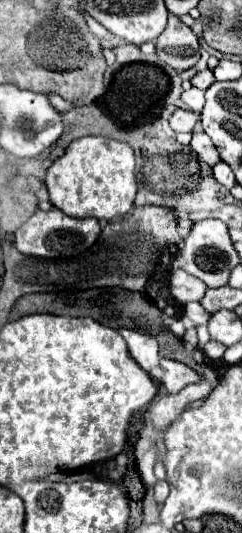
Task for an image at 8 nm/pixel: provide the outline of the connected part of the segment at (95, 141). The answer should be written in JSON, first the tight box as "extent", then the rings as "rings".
{"extent":[44,136,136,220],"rings":[[[82,136],[74,142],[68,144],[64,156],[60,156],[48,170],[46,170],[46,178],[44,184],[50,192],[50,202],[62,210],[66,216],[72,218],[106,218],[112,220],[116,216],[126,214],[132,206],[134,206],[134,198],[136,198],[136,156],[130,144],[114,140],[114,138],[106,138],[106,136]]]}

